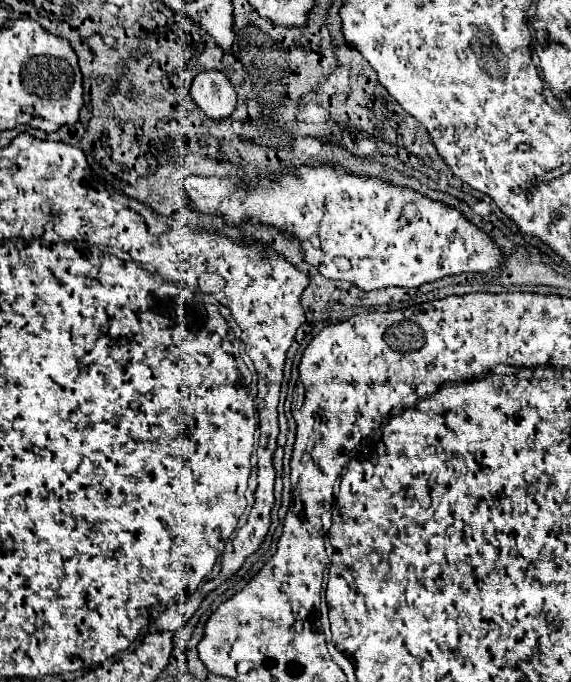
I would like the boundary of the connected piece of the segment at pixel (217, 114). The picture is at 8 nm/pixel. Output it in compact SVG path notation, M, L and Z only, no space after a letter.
M199 72L191 86L191 98L213 120L223 120L235 110L235 90L221 72Z

